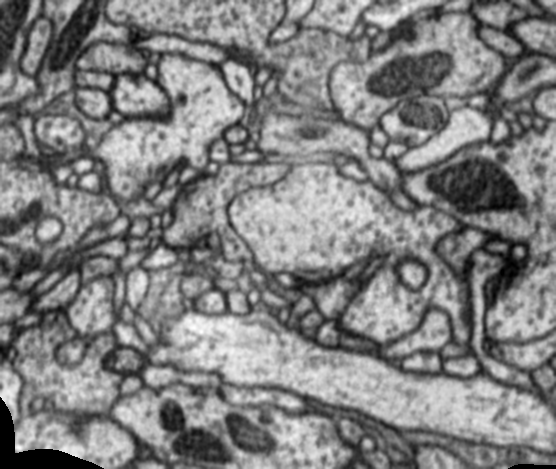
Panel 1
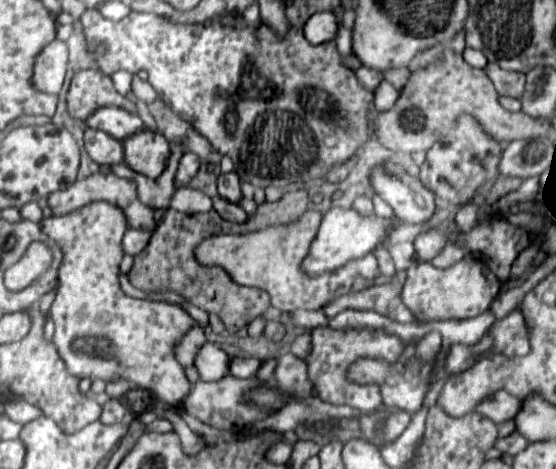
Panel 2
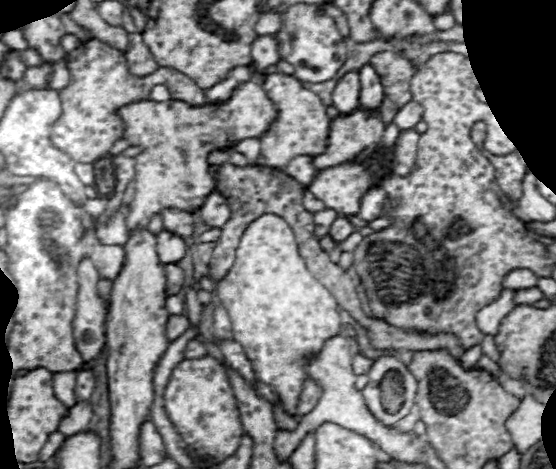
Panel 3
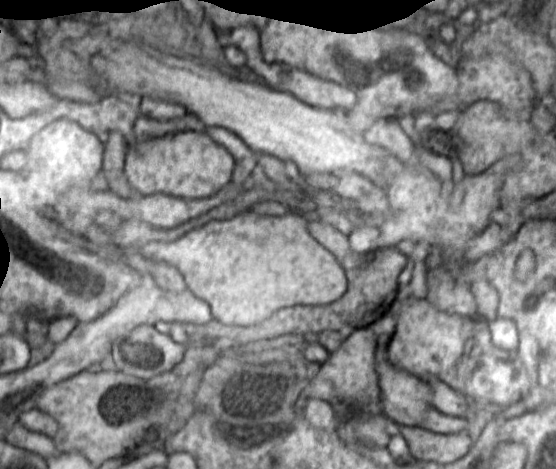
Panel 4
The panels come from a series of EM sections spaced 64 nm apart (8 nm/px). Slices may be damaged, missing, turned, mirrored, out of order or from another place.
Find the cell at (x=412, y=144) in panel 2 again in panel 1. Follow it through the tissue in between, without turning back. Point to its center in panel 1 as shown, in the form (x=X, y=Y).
(x=442, y=55)

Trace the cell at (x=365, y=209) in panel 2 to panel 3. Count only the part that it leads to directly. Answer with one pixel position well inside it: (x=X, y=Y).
(x=360, y=365)

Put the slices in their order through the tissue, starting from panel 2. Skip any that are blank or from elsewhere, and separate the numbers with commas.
2, 3, 4, 1

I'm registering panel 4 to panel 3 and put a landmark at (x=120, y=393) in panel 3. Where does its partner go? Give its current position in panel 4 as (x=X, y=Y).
(x=221, y=91)

